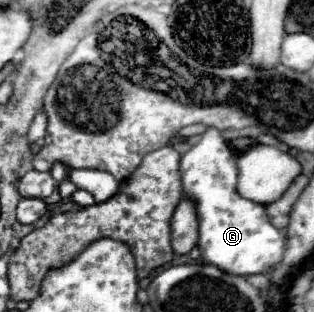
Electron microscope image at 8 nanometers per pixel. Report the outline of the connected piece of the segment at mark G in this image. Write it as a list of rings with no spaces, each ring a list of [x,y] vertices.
[[[208,128],[202,134],[200,142],[192,146],[186,154],[182,154],[180,172],[184,196],[190,198],[196,206],[200,224],[198,248],[202,252],[204,262],[214,264],[230,274],[248,276],[248,274],[264,274],[276,262],[282,260],[286,238],[278,228],[270,224],[266,206],[246,200],[236,192],[238,180],[236,154],[230,150],[220,130]]]

